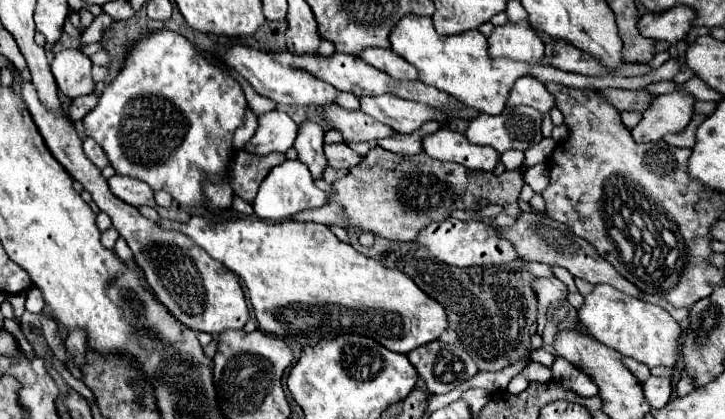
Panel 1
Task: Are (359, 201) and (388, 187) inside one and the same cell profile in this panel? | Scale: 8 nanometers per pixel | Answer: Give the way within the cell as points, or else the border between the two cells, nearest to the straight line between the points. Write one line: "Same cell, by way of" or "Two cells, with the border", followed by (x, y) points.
Same cell, by way of (378, 197)

